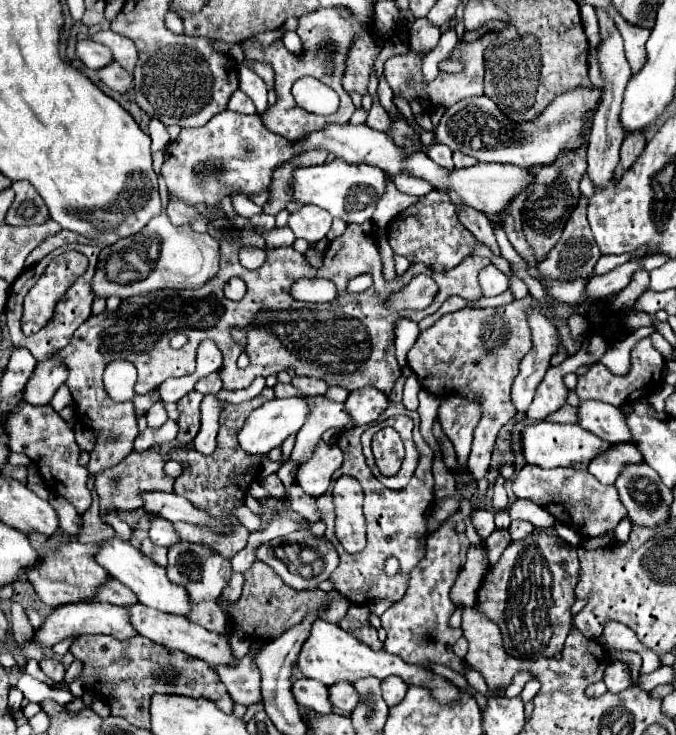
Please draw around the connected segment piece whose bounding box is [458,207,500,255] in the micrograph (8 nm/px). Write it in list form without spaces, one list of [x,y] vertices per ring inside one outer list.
[[[464,207],[458,211],[458,219],[460,223],[470,229],[478,241],[482,241],[484,245],[488,245],[492,249],[494,255],[500,255],[500,249],[498,249],[498,243],[494,239],[494,231],[492,231],[492,225],[488,223],[486,215],[482,211],[476,211],[476,209],[470,209],[470,207]]]

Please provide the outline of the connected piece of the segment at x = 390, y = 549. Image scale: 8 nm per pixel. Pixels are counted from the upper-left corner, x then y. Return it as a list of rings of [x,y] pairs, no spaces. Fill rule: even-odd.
[[[390,401],[390,403],[388,403],[388,409],[384,411],[384,419],[386,419],[386,417],[394,417],[394,415],[400,415],[400,413],[404,413],[404,415],[408,415],[408,417],[412,417],[412,421],[414,421],[414,443],[416,443],[416,449],[418,449],[418,453],[420,453],[420,459],[418,459],[418,467],[416,467],[416,471],[414,471],[414,475],[412,475],[412,479],[410,479],[410,483],[408,483],[408,485],[406,485],[404,489],[398,489],[398,491],[394,491],[394,489],[388,489],[388,487],[384,487],[382,483],[378,483],[378,479],[376,479],[376,477],[372,475],[372,471],[370,471],[370,467],[366,465],[366,461],[364,461],[364,457],[362,457],[362,449],[358,449],[358,437],[360,437],[360,433],[362,433],[362,431],[358,431],[358,433],[356,433],[356,429],[354,429],[354,433],[350,433],[350,431],[342,431],[342,433],[338,435],[338,445],[340,445],[340,449],[342,449],[342,443],[344,443],[344,451],[342,451],[342,453],[344,453],[344,463],[342,463],[342,467],[340,467],[340,469],[338,469],[338,471],[334,473],[334,477],[332,477],[332,479],[336,481],[336,479],[338,479],[340,475],[344,475],[344,473],[348,473],[348,475],[352,475],[352,477],[358,477],[358,481],[360,481],[360,483],[362,483],[362,487],[364,487],[364,517],[366,517],[366,529],[368,529],[368,533],[366,533],[366,537],[368,537],[368,545],[366,545],[366,549],[364,549],[364,551],[360,551],[360,553],[354,553],[354,555],[350,555],[350,553],[346,553],[346,551],[344,550],[344,548],[342,547],[341,543],[338,541],[335,535],[336,515],[335,515],[334,509],[332,509],[334,505],[332,505],[332,501],[330,501],[330,491],[326,491],[324,495],[320,495],[320,497],[316,497],[316,507],[318,507],[318,513],[320,513],[320,521],[322,521],[322,523],[326,523],[326,533],[324,533],[324,537],[326,537],[326,539],[328,539],[328,541],[330,541],[330,543],[332,543],[332,545],[336,547],[336,551],[338,551],[338,555],[340,555],[340,565],[338,565],[338,567],[334,569],[334,573],[330,575],[330,579],[332,579],[332,583],[334,583],[334,587],[336,587],[336,591],[340,591],[340,593],[342,593],[342,595],[344,595],[344,597],[346,597],[348,601],[352,601],[352,603],[358,603],[358,605],[366,605],[366,603],[370,603],[370,601],[374,601],[374,599],[388,599],[388,601],[398,601],[398,599],[402,599],[402,597],[404,597],[404,591],[406,591],[406,583],[404,583],[404,581],[406,581],[406,575],[404,575],[404,573],[406,573],[406,571],[410,571],[410,569],[412,569],[412,565],[414,565],[414,563],[418,563],[418,561],[422,559],[422,553],[424,553],[424,545],[418,545],[418,539],[420,539],[420,537],[424,535],[424,531],[426,531],[426,517],[428,517],[428,507],[430,507],[430,503],[432,503],[432,499],[434,499],[434,477],[432,477],[432,449],[430,449],[430,445],[428,445],[428,443],[426,443],[426,441],[422,439],[422,435],[420,435],[420,417],[418,417],[418,413],[416,413],[416,411],[408,411],[408,409],[404,409],[404,405],[402,405],[402,403],[392,403],[392,401]],[[388,555],[394,555],[394,557],[398,557],[398,561],[400,561],[400,567],[402,567],[402,571],[404,571],[404,573],[398,573],[396,577],[386,577],[386,575],[384,575],[384,571],[382,571],[382,565],[384,565],[384,559],[386,559]]]

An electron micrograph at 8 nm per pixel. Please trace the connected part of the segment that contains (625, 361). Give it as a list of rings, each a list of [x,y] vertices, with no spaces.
[[[640,327],[626,335],[622,341],[618,343],[612,343],[610,349],[606,351],[606,355],[602,357],[602,363],[616,375],[624,375],[628,373],[628,367],[630,367],[630,349],[642,339],[642,337],[650,336],[654,329],[652,327]]]

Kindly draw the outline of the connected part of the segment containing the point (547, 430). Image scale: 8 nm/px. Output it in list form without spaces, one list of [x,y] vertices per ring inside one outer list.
[[[530,423],[522,433],[520,433],[520,443],[522,443],[522,455],[528,463],[536,463],[546,469],[554,467],[578,467],[586,469],[590,459],[596,457],[600,451],[610,447],[608,441],[602,441],[600,437],[592,435],[590,431],[582,429],[580,425],[574,423]]]

